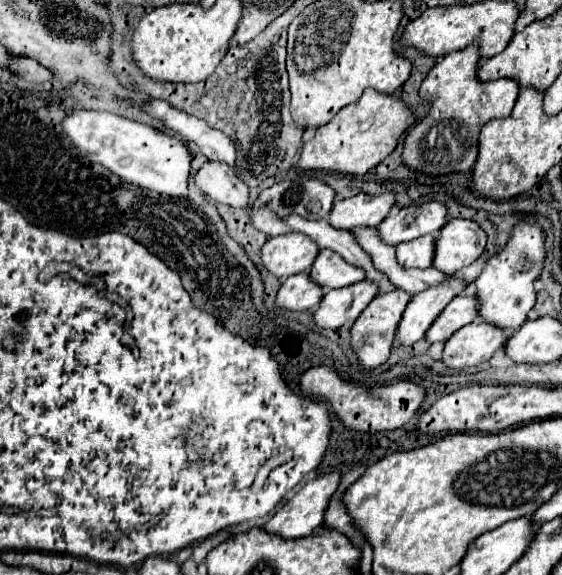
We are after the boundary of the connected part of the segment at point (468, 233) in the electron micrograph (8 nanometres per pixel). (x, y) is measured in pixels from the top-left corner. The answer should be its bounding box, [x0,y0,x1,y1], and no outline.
[434,218,486,274]

